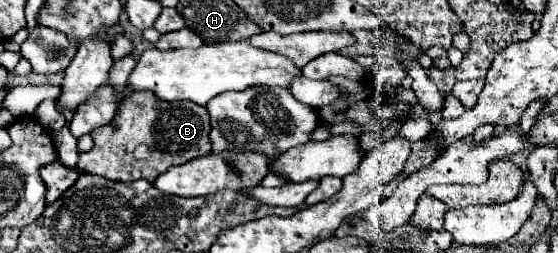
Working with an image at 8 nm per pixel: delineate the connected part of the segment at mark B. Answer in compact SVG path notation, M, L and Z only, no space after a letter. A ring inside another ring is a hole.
M128 95L120 101L112 123L92 131L94 149L82 153L78 161L86 171L114 181L128 183L134 179L148 179L154 183L154 179L170 167L210 153L208 127L208 113L202 105L164 103L152 99L152 95ZM142 147L146 147L144 153Z

